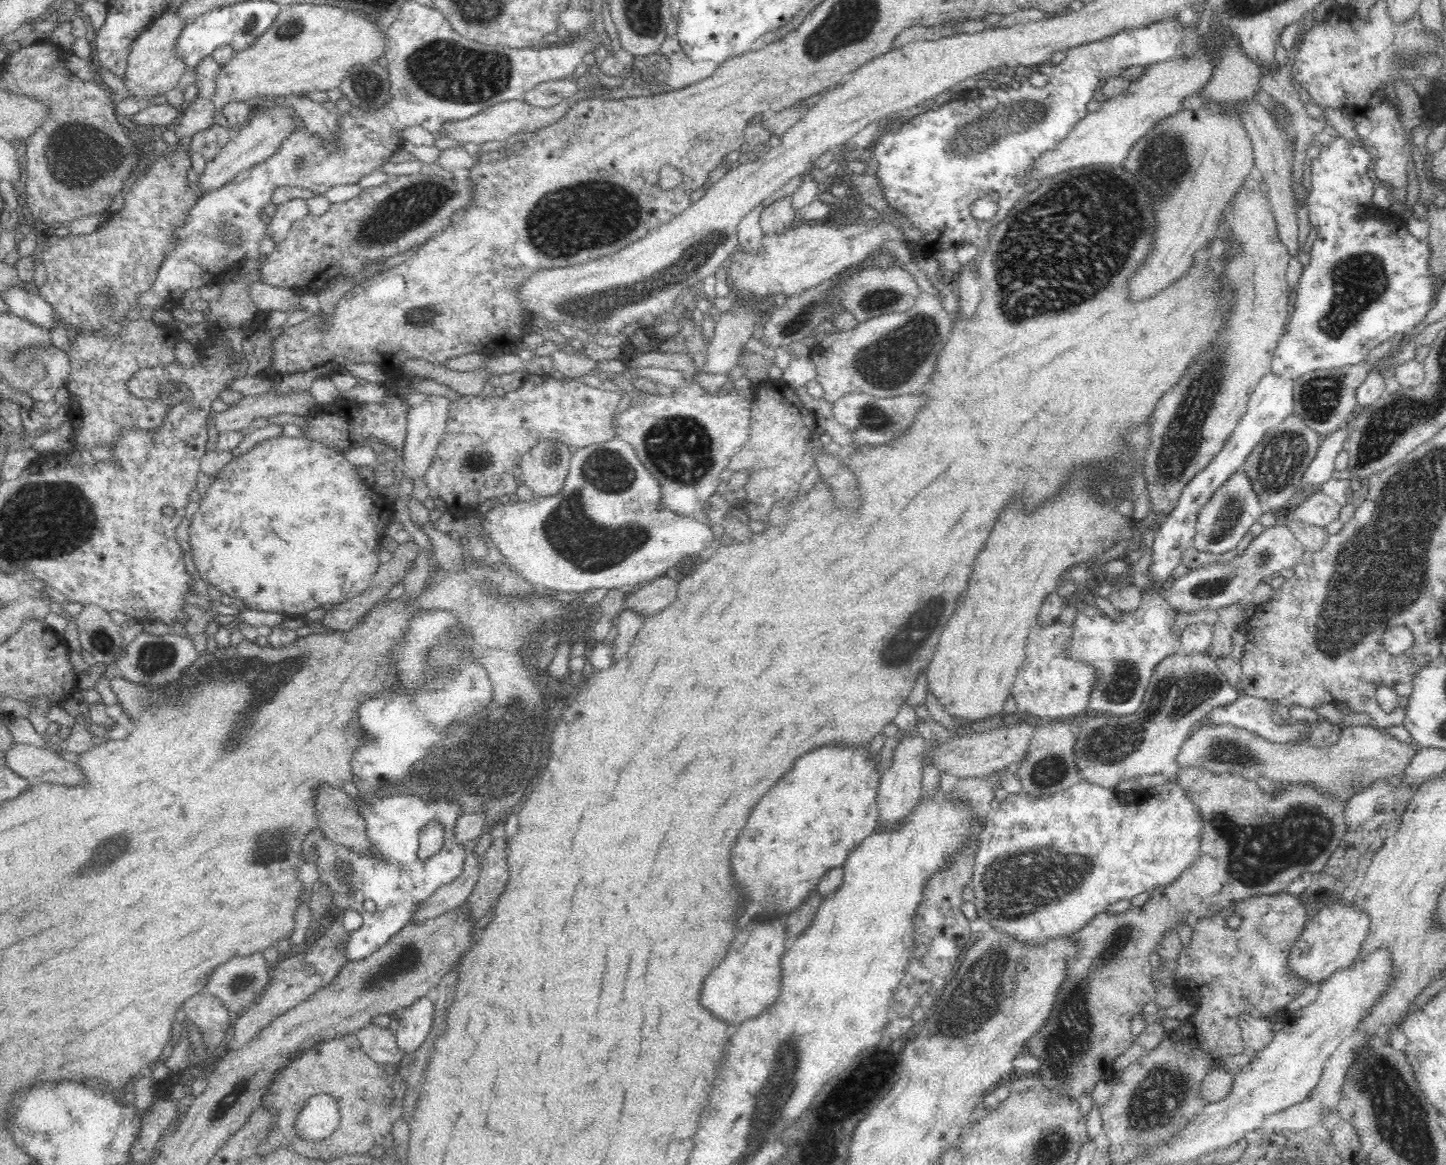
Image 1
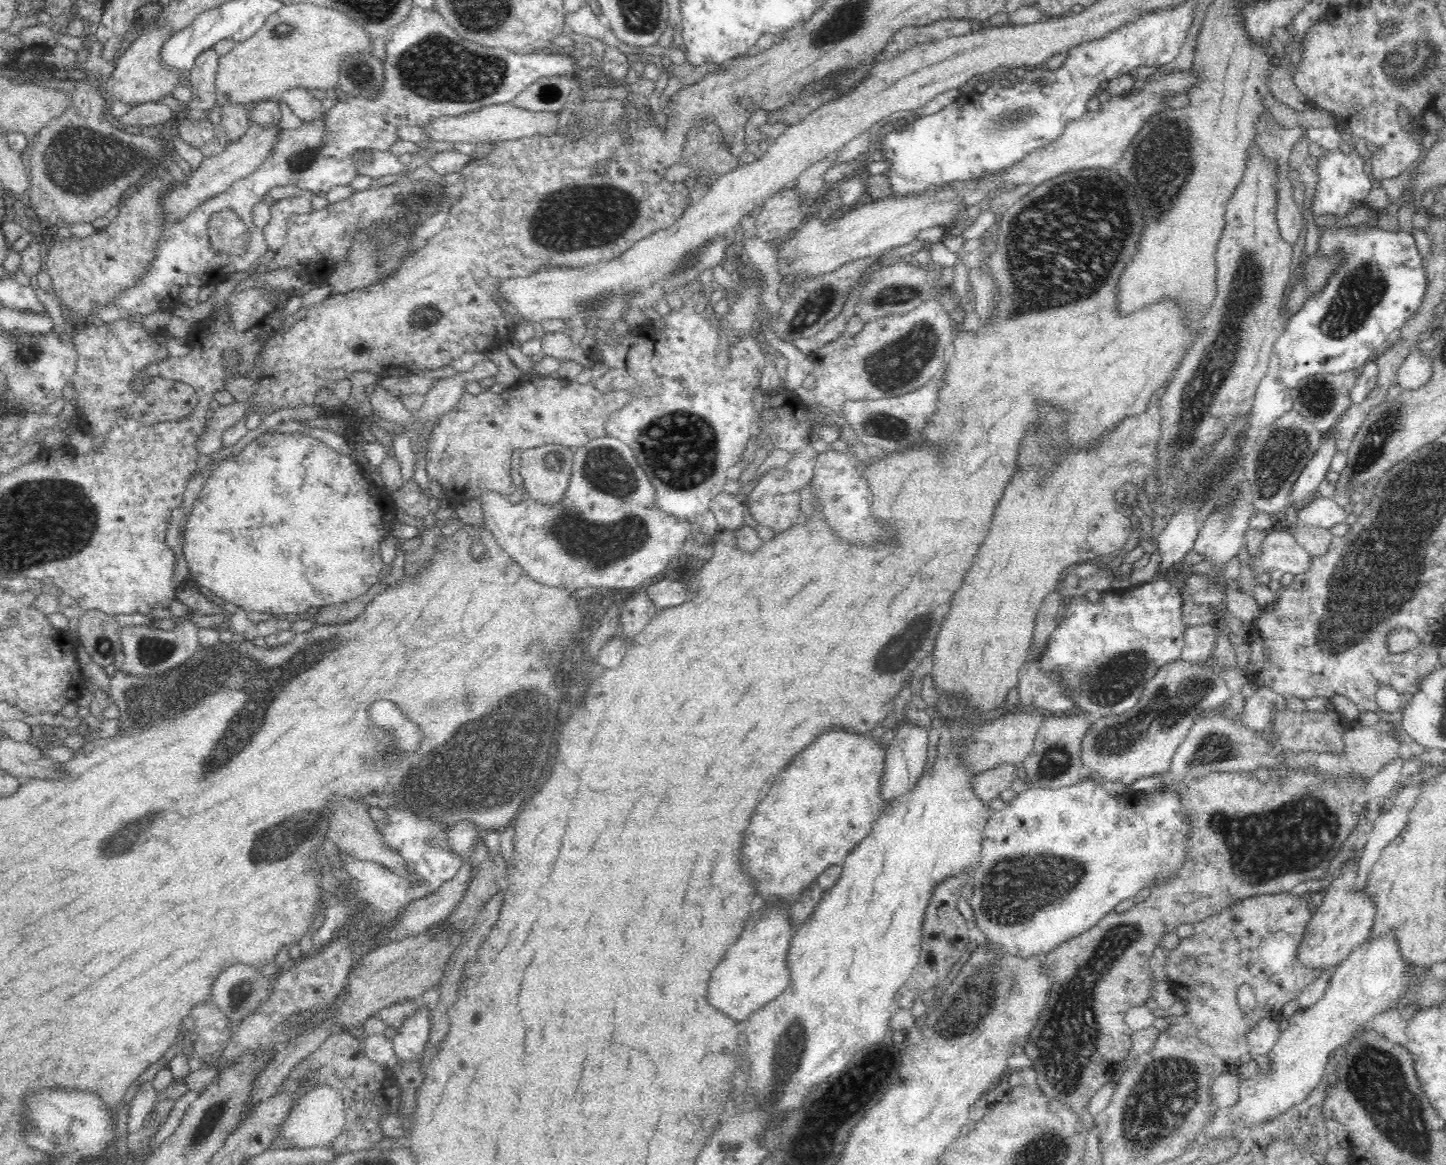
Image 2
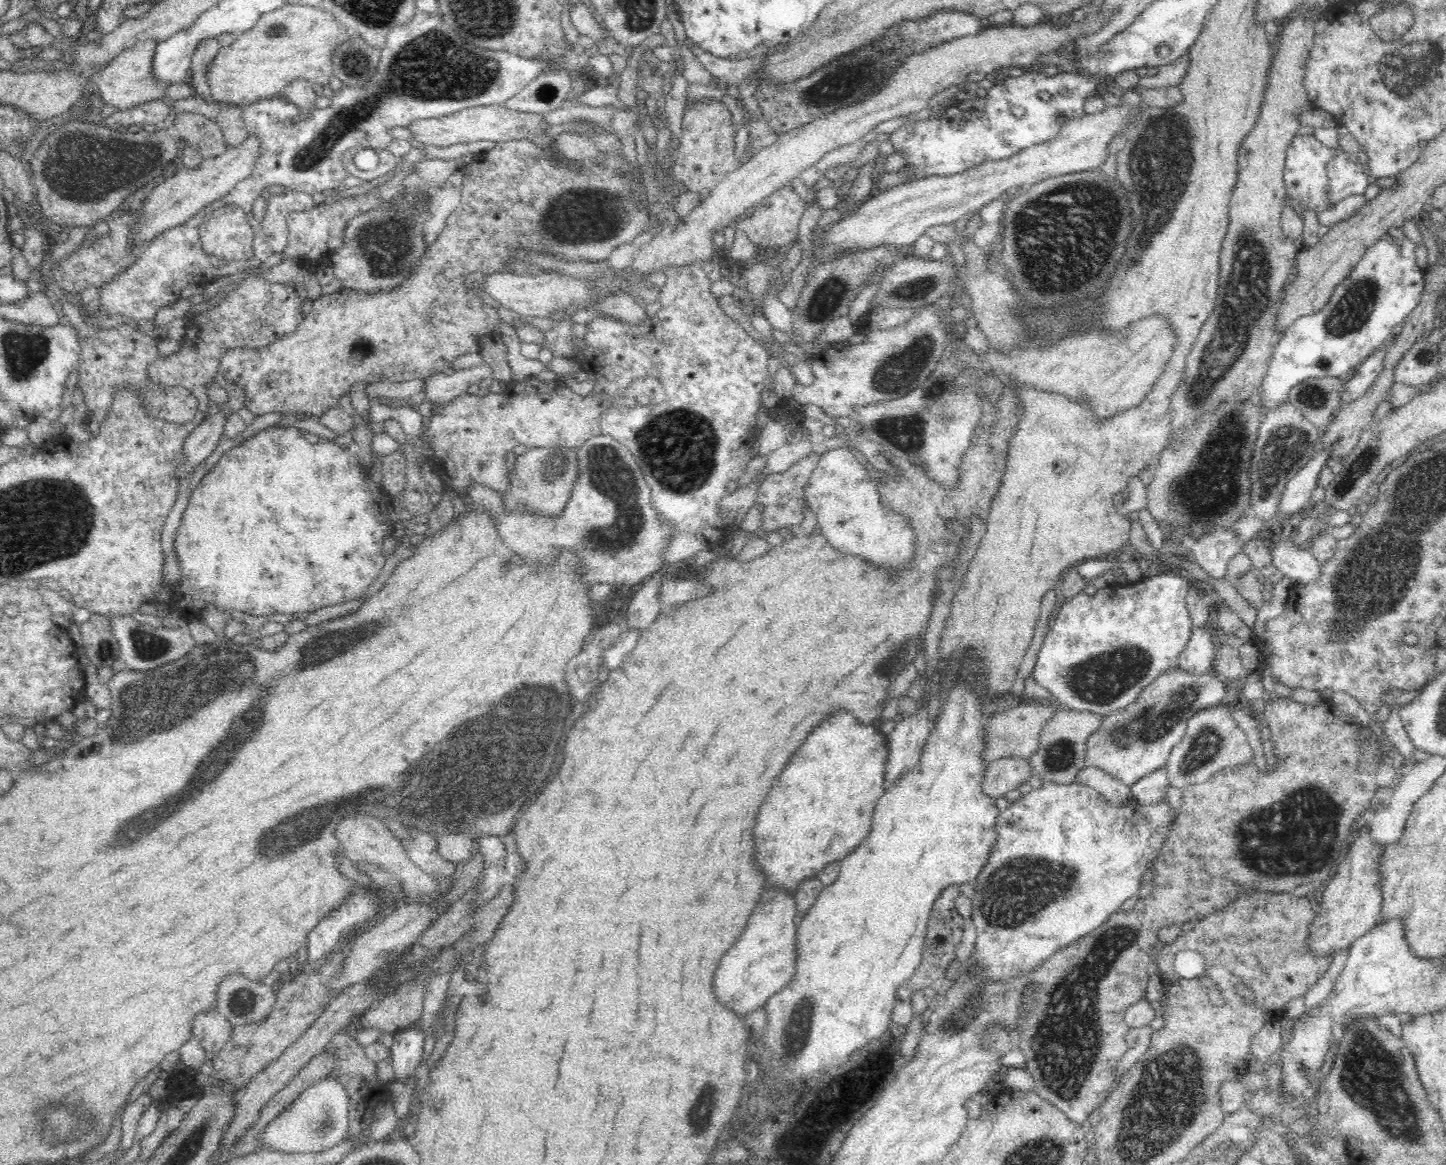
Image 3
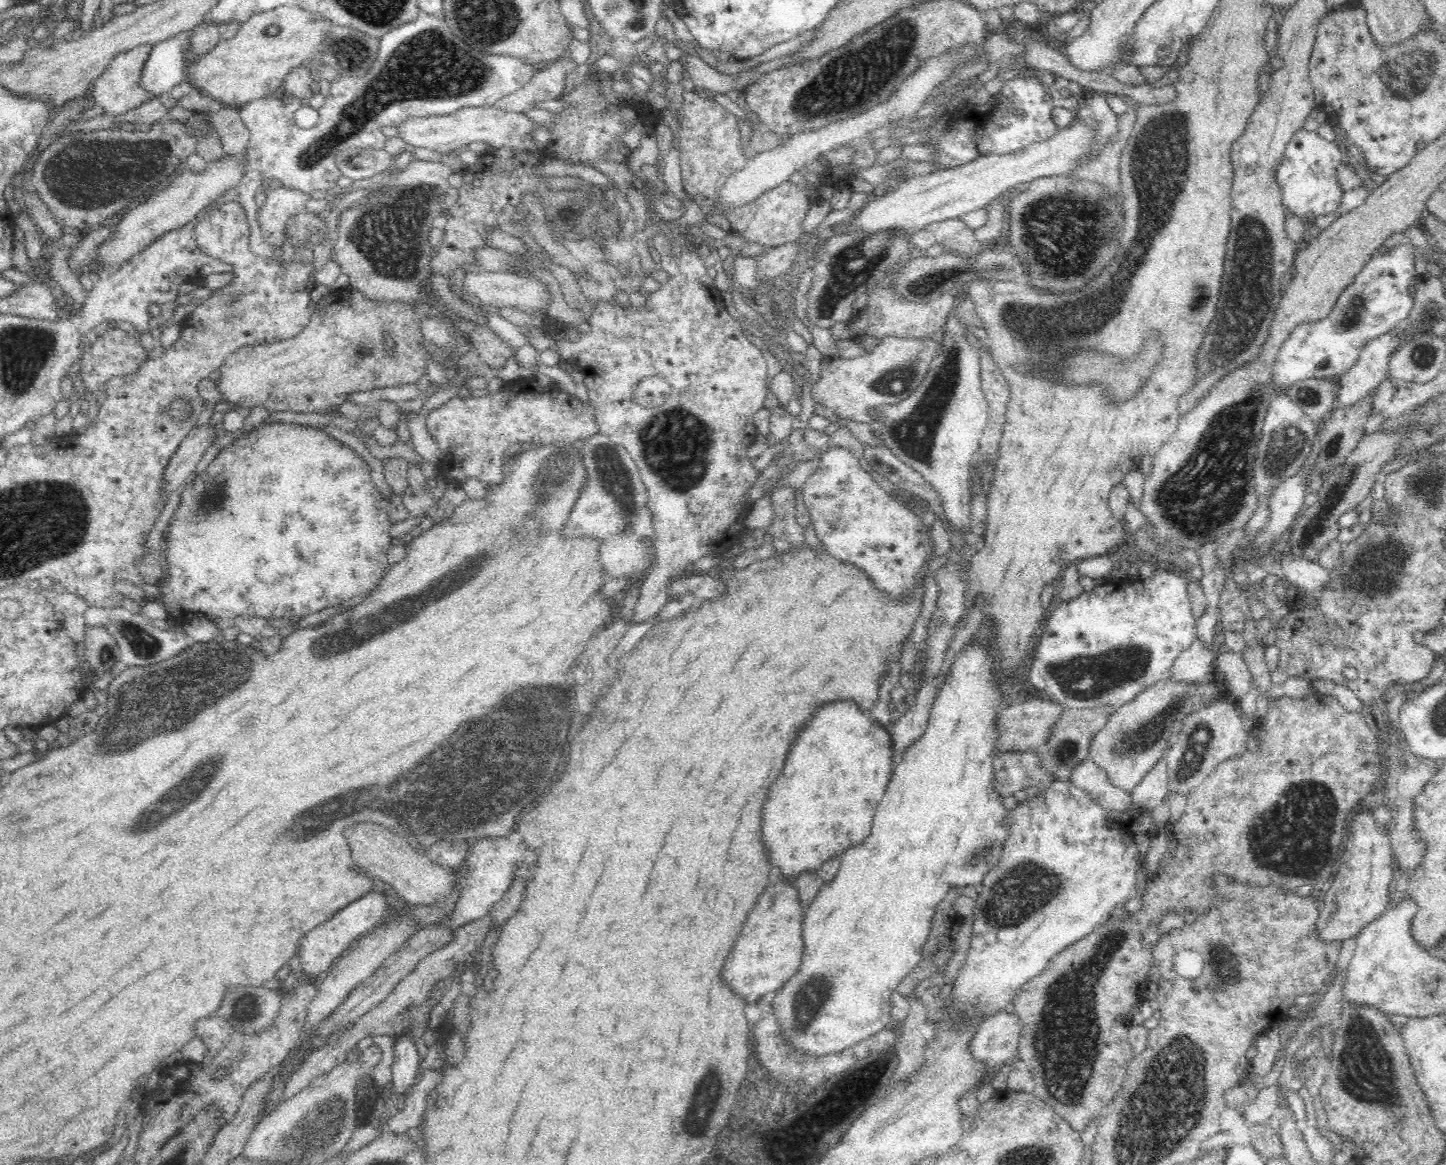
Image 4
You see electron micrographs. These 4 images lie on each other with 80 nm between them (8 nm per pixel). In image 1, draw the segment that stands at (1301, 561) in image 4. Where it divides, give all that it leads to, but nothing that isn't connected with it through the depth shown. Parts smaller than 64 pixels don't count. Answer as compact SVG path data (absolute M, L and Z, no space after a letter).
M1276 524L1254 538L1243 554L1236 555L1230 562L1226 564L1214 562L1197 569L1190 569L1190 572L1179 579L1171 580L1164 592L1164 597L1174 607L1176 614L1186 611L1203 615L1207 609L1218 610L1234 602L1248 600L1264 576L1270 576L1286 568L1296 568L1304 552L1305 548L1287 526Z

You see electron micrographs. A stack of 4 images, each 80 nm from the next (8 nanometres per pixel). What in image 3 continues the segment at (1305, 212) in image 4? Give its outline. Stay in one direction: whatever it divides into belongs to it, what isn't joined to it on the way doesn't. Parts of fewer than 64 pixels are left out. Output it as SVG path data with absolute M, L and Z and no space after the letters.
M1298 135L1292 139L1287 148L1283 170L1286 203L1298 210L1304 207L1313 209L1318 214L1328 210L1331 201L1328 193L1328 162L1337 155L1332 147L1320 143L1314 135Z

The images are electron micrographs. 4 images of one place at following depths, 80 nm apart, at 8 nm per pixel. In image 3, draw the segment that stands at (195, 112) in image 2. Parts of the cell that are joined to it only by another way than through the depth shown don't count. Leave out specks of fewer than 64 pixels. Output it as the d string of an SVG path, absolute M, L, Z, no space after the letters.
M217 37L202 39L199 45L196 52L194 52L194 56L192 56L191 62L192 84L194 86L192 94L210 102L213 100L213 96L206 75L221 45L218 43Z

